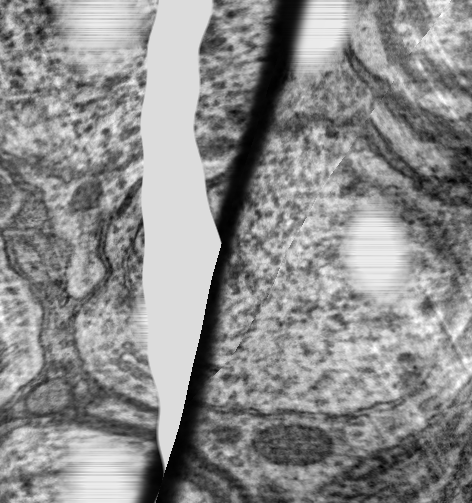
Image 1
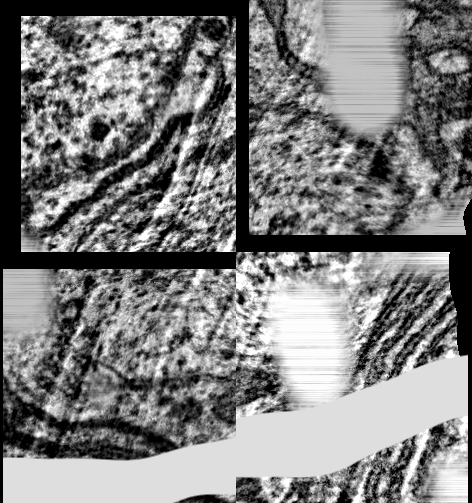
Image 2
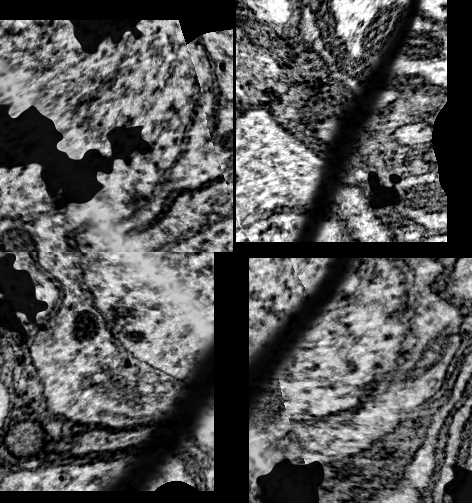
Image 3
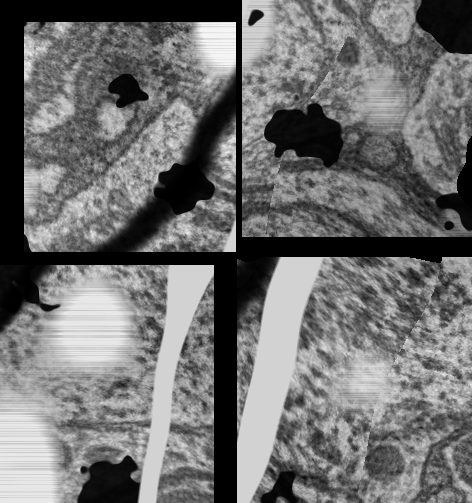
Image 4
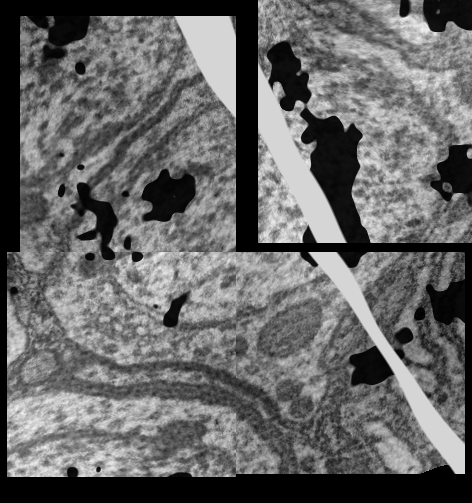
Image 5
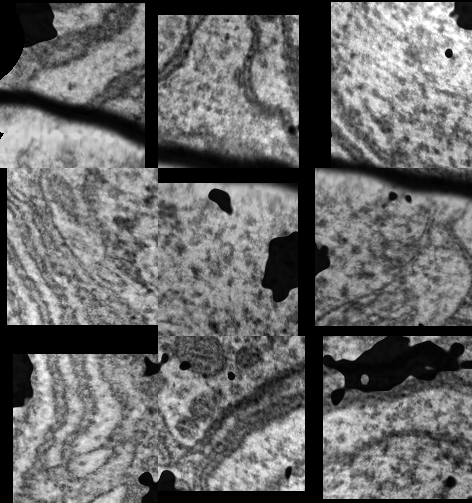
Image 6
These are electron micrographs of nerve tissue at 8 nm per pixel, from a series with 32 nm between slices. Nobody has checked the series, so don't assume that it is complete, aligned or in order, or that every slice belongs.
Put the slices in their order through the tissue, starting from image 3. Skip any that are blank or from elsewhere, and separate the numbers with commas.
3, 4, 5, 1, 2, 6

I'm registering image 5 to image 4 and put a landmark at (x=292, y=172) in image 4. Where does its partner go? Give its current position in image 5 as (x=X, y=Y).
(x=117, y=400)

